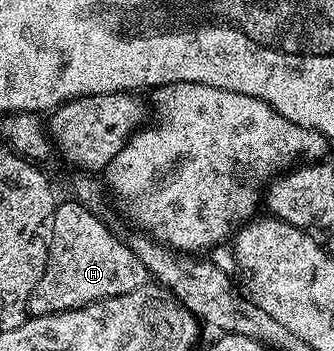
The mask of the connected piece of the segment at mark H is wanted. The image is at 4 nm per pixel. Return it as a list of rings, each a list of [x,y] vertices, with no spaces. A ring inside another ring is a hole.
[[[75,198],[56,205],[47,224],[47,262],[43,278],[35,286],[32,315],[46,316],[82,308],[97,300],[126,296],[146,283],[147,273],[124,239],[120,240],[99,217]],[[43,303],[43,306],[36,304]]]

